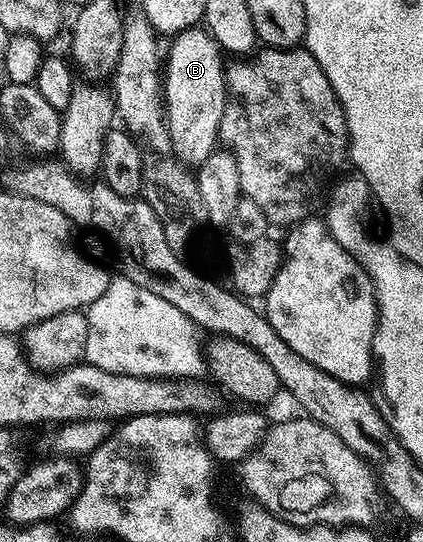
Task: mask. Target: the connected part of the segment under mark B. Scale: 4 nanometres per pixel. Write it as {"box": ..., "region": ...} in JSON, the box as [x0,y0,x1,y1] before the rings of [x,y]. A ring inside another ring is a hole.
{"box":[165,27,227,167],"region":[[[203,27],[182,29],[170,38],[171,50],[165,53],[165,112],[175,154],[188,167],[198,167],[217,149],[221,138],[219,128],[227,106],[227,73],[223,69],[224,54],[219,44]]]}

